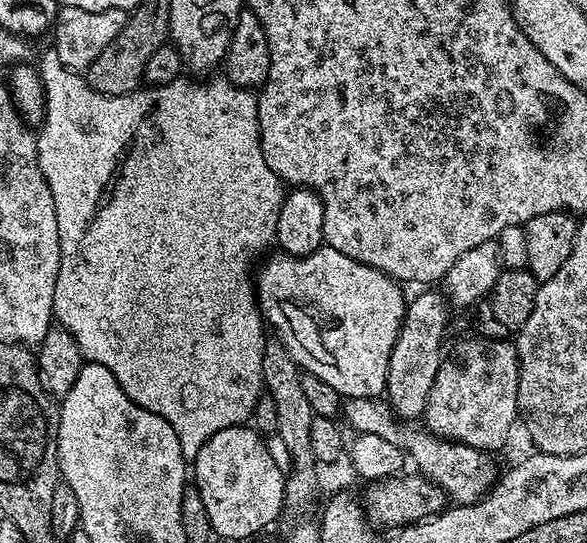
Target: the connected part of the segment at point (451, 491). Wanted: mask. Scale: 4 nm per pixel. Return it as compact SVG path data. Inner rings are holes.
M354 398L343 405L342 416L348 419L353 433L377 435L378 438L392 443L409 461L416 463L415 471L437 484L445 497L451 498L456 504L475 504L483 500L494 485L498 483L496 464L487 451L471 448L450 440L435 436L427 427L417 426L412 422L399 419L387 403L380 398ZM420 427L420 428L416 428Z

